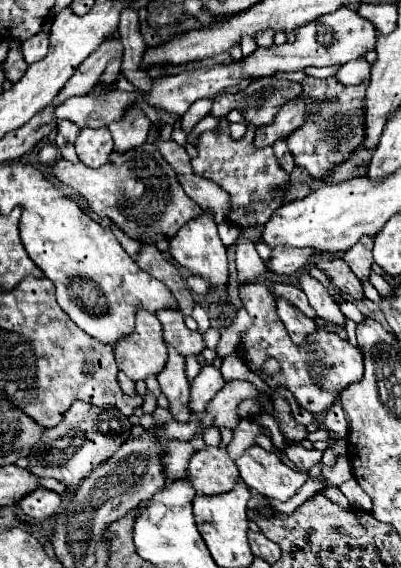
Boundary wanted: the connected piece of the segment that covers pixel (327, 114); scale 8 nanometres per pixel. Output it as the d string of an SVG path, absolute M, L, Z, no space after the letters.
M306 77L304 81L302 81L302 87L304 87L304 97L316 97L316 99L326 99L326 97L334 97L334 99L338 99L338 103L334 105L334 103L327 105L322 108L321 111L314 117L310 117L306 119L306 125L302 125L300 129L296 129L290 137L288 137L288 147L290 147L290 153L294 155L294 163L296 165L300 165L300 167L306 167L308 169L308 173L312 175L312 177L324 177L334 165L338 165L338 163L342 163L342 161L346 161L346 157L362 143L362 137L364 137L364 119L362 119L362 107L364 107L364 91L366 91L366 85L368 85L368 81L364 83L364 85L358 85L358 87L344 87L344 85L340 85L334 77L328 77L328 79L316 79L316 77Z

